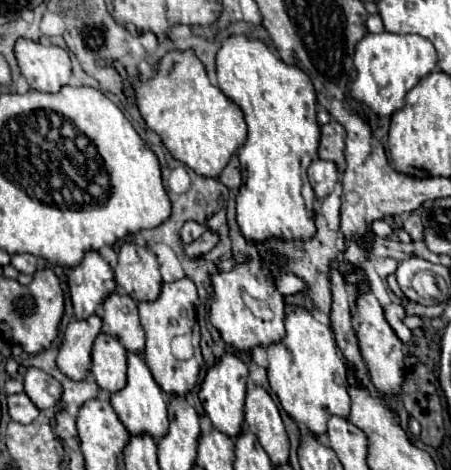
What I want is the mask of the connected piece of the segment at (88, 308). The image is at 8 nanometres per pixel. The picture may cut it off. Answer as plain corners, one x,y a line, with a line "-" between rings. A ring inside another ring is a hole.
95,251
87,253
77,267
69,269
67,283
69,283
77,319
87,319
87,317
95,315
97,307
111,293
117,291
117,281
113,277
113,269

